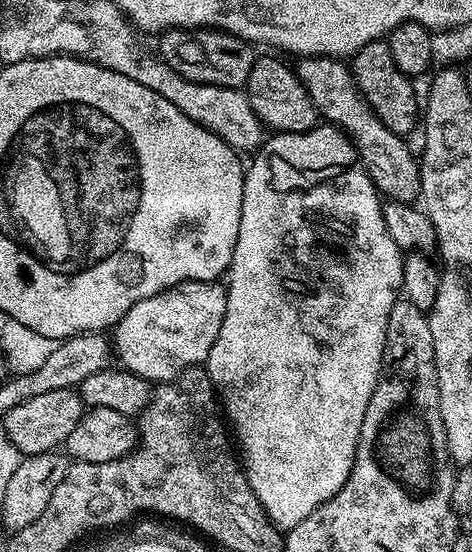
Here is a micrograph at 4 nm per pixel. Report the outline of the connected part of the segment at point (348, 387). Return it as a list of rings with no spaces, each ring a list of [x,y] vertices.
[[[321,122],[316,128],[306,132],[279,132],[270,137],[270,140],[268,137],[261,147],[256,149],[252,157],[254,160],[250,164],[248,161],[245,168],[239,238],[235,242],[227,273],[227,310],[223,314],[223,326],[219,326],[219,338],[215,338],[215,346],[211,346],[203,367],[209,374],[209,381],[213,383],[227,420],[229,415],[228,423],[239,449],[239,460],[255,498],[259,498],[263,510],[269,515],[269,521],[276,528],[288,530],[303,522],[303,518],[307,518],[311,510],[330,500],[351,474],[363,426],[363,414],[367,414],[371,394],[381,376],[387,318],[391,318],[391,306],[397,303],[402,291],[403,249],[395,246],[395,241],[387,234],[382,197],[365,173],[365,167],[358,161],[353,143],[340,128],[328,122]]]

